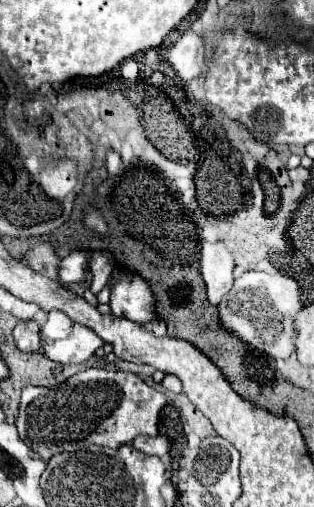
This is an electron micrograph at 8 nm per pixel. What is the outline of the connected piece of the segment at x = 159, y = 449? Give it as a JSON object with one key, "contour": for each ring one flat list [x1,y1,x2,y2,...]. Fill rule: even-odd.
{"contour":[[157,435,157,437,137,437,133,441,133,447,141,453,147,453,147,455,155,455,155,457,161,457,169,451,169,439,163,437,163,435]]}

